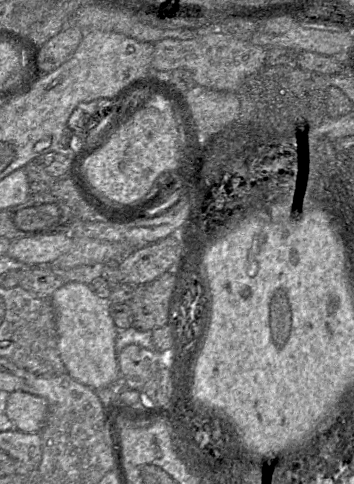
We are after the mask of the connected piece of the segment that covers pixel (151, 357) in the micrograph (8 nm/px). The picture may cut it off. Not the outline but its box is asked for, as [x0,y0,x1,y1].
[117,344,159,390]

